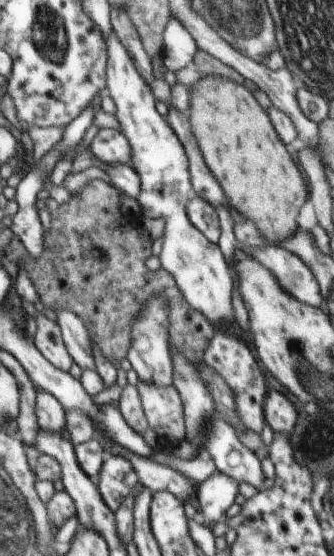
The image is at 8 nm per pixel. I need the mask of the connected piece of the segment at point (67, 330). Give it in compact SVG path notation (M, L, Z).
M57 310L57 323L69 355L82 370L95 370L91 333L83 319L70 310Z

